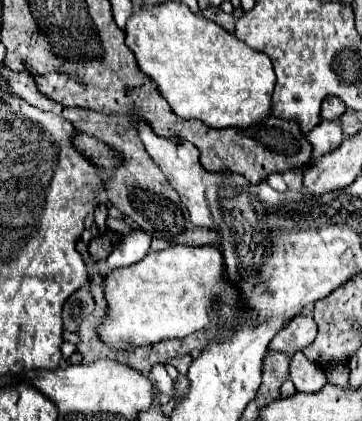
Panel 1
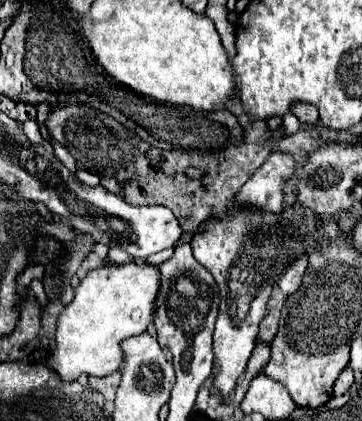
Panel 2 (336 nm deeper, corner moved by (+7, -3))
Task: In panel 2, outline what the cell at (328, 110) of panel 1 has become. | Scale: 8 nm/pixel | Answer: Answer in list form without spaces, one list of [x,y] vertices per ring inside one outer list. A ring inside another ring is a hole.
[[[297,102],[297,104],[293,104],[291,112],[299,118],[301,124],[317,124],[317,122],[319,122],[319,112],[317,112],[317,108],[311,106],[311,104]]]

